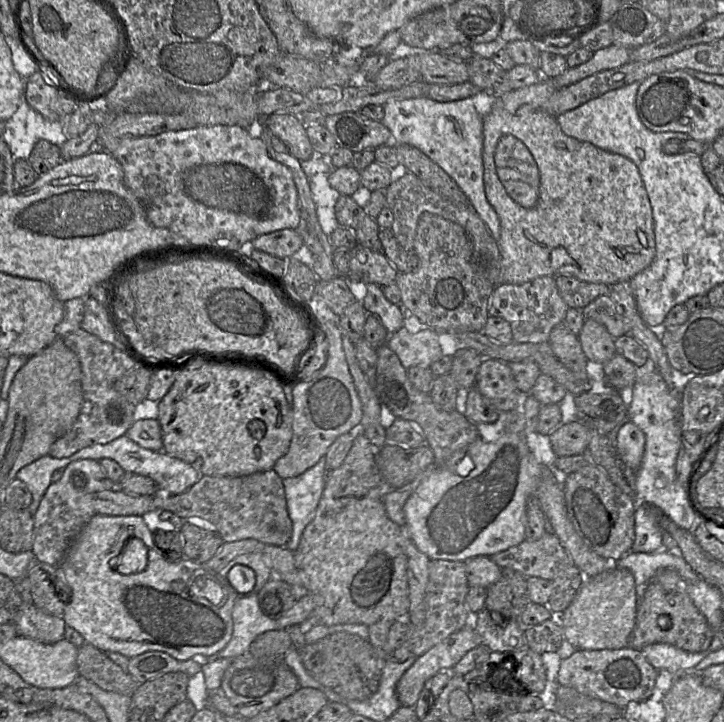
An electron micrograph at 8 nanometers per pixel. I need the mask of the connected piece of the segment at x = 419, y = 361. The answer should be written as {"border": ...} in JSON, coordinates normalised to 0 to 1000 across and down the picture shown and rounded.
{"border":[[[557,452],[539,463],[533,478],[548,490],[561,511],[569,507],[594,508],[612,492],[605,463],[606,460],[593,453],[568,461]]]}

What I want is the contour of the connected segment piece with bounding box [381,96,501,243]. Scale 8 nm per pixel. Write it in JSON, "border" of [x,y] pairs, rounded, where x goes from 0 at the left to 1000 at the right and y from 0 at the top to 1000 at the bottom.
{"border":[[[583,133],[569,137],[537,139],[529,145],[529,150],[532,159],[526,169],[540,183],[540,198],[570,202],[610,233],[648,274],[662,301],[688,337],[692,325],[691,305],[670,269],[666,222],[667,161],[660,155],[660,144],[656,136],[648,134],[620,141],[605,141]]]}

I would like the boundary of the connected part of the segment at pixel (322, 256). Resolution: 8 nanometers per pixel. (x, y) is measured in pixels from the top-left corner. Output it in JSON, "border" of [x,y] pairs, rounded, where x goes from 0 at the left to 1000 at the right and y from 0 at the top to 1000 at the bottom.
{"border":[[[369,183],[358,184],[358,190],[367,197],[372,215],[381,223],[395,229],[403,238],[412,266],[413,289],[416,298],[416,325],[424,337],[432,355],[431,373],[441,388],[467,384],[467,375],[460,364],[463,343],[454,327],[446,321],[438,296],[427,256],[427,245],[416,231],[416,223],[396,211],[381,209]]]}

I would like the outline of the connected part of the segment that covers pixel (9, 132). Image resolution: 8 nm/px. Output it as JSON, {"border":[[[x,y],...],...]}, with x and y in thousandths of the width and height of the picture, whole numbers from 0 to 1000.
{"border":[[[32,129],[23,154],[7,169],[3,194],[6,194],[14,205],[21,222],[39,222],[47,202],[54,195],[62,194],[79,204],[84,204],[94,193],[87,184],[86,170],[68,168],[61,163],[39,144]]]}

